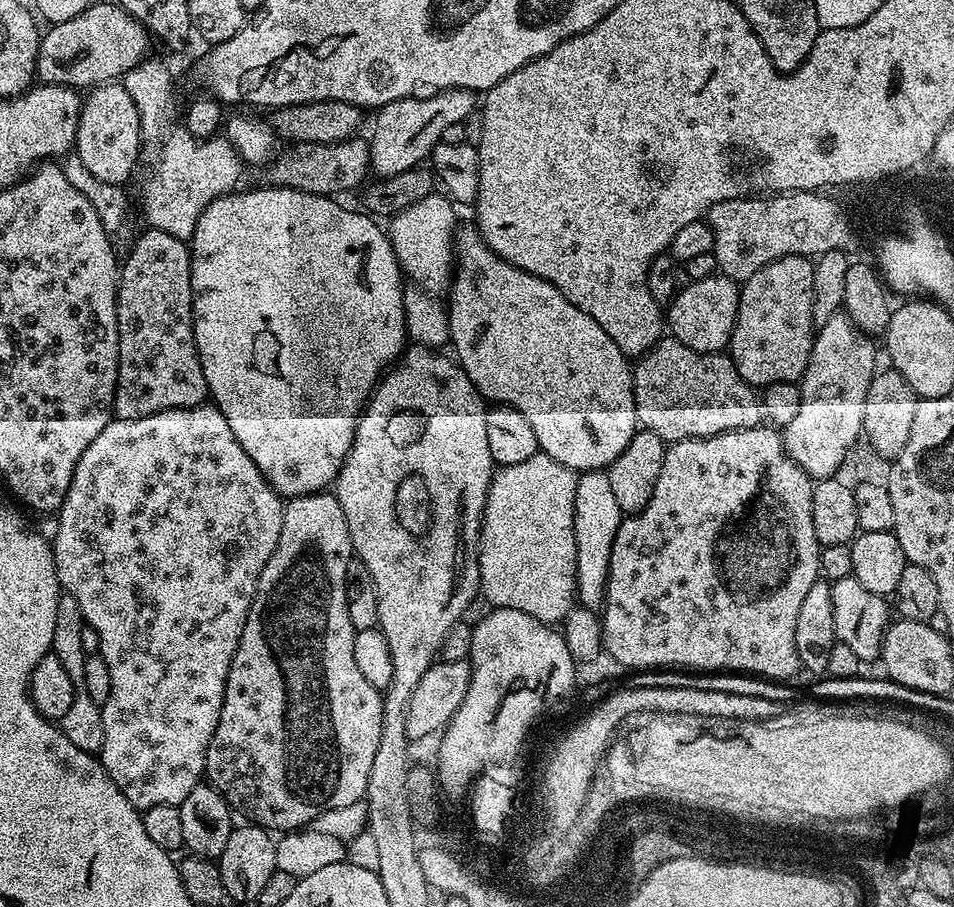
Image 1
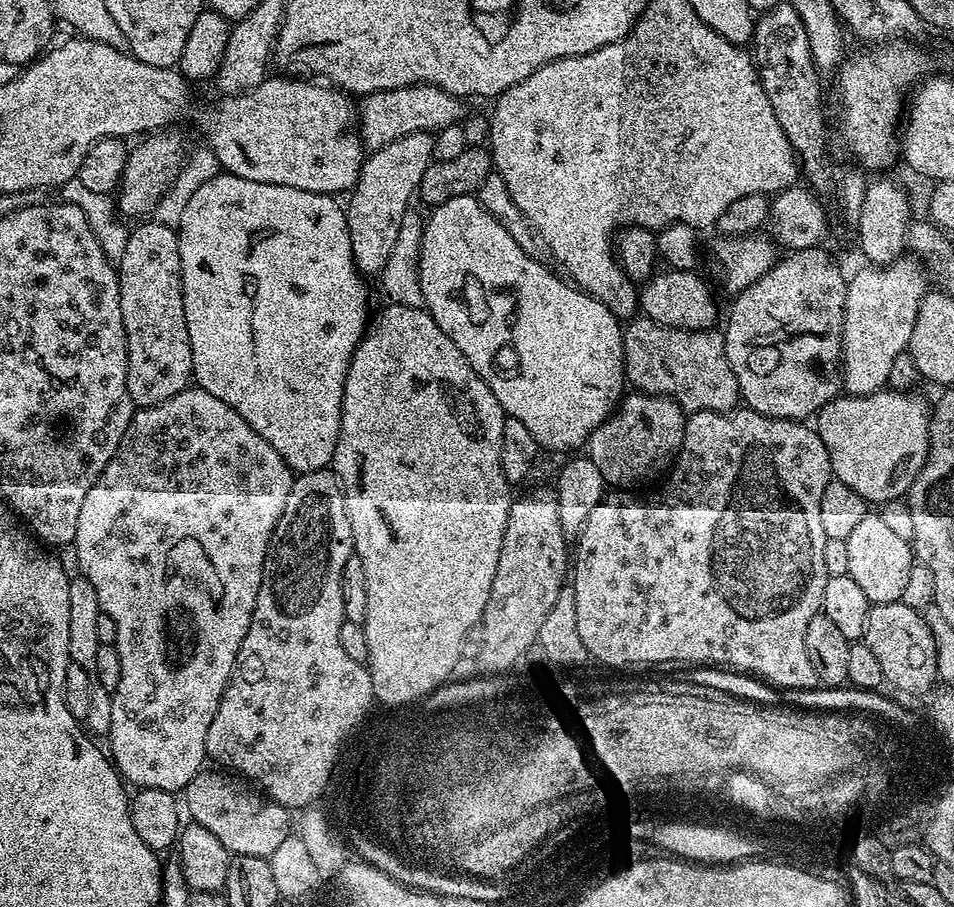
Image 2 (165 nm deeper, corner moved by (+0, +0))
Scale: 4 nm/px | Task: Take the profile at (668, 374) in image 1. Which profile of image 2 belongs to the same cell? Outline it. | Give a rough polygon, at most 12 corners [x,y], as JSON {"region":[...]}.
{"region":[[623,325],[624,375],[686,414],[730,412],[720,330]]}

